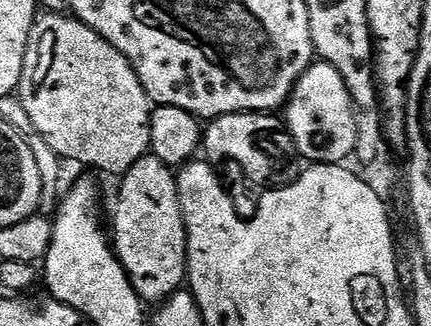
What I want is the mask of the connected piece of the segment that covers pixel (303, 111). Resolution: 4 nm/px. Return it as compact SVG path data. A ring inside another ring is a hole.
M323 61L313 62L302 73L292 96L286 104L286 126L292 134L294 145L309 164L343 164L344 159L352 159L356 150L356 117L351 102L336 100L338 76L334 65Z

